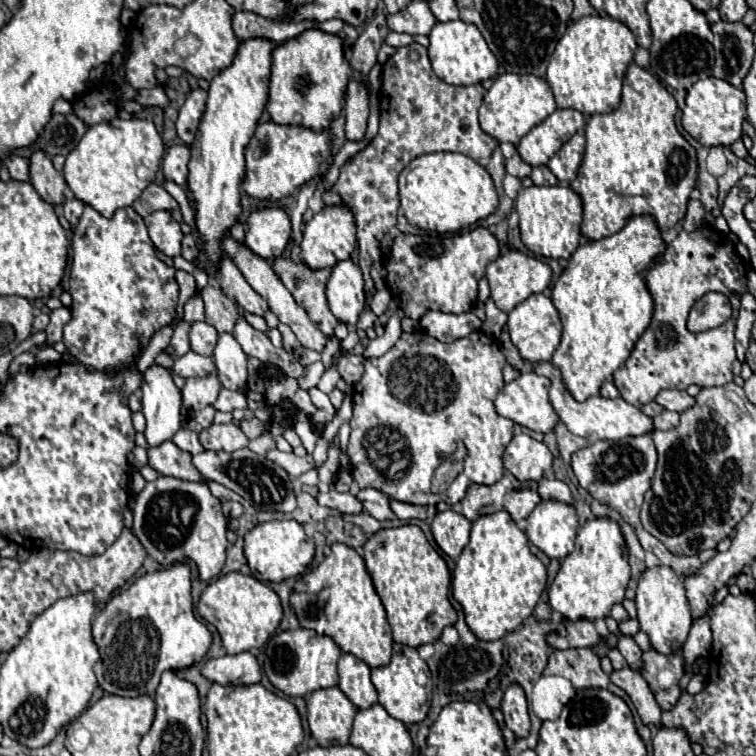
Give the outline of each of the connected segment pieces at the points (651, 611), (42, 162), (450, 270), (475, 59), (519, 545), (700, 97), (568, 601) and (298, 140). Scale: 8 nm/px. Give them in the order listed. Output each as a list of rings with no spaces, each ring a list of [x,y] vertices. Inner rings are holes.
[[[653,566],[647,568],[641,576],[639,576],[639,586],[637,586],[637,620],[641,624],[641,630],[647,632],[651,646],[657,652],[663,654],[671,654],[675,652],[679,646],[685,644],[693,616],[689,610],[689,602],[685,596],[685,588],[683,588],[683,580],[669,568],[669,566]]]
[[[35,150],[31,154],[31,162],[29,162],[29,170],[31,170],[31,178],[29,182],[33,184],[33,188],[39,192],[39,196],[49,202],[49,204],[61,204],[63,198],[65,198],[65,178],[61,172],[57,172],[53,168],[53,162],[51,158],[41,152],[41,150]]]
[[[487,228],[451,236],[413,236],[399,234],[393,240],[389,256],[383,260],[387,270],[387,288],[399,300],[407,318],[419,320],[427,310],[469,312],[477,302],[477,282],[485,276],[487,264],[499,258],[499,242]]]
[[[451,20],[451,22],[437,22],[429,34],[429,58],[433,64],[435,74],[445,80],[447,84],[465,86],[465,84],[477,84],[487,78],[497,76],[497,58],[489,50],[485,38],[477,30],[477,26],[467,24],[463,20]]]
[[[501,510],[479,516],[475,520],[471,530],[471,540],[455,562],[451,590],[453,598],[463,606],[465,622],[475,632],[475,636],[481,640],[499,640],[507,632],[517,630],[533,614],[533,608],[539,602],[541,592],[545,590],[545,582],[547,582],[547,570],[543,562],[531,552],[527,534],[513,522],[513,518],[505,510]]]
[[[709,76],[705,80],[695,82],[687,92],[687,106],[683,108],[681,124],[697,142],[711,148],[711,146],[731,146],[735,140],[739,140],[743,134],[741,124],[745,118],[747,112],[743,90],[731,86],[725,80]]]
[[[611,518],[587,520],[575,538],[575,550],[561,560],[555,582],[549,588],[549,604],[567,620],[605,618],[613,604],[623,602],[625,588],[631,578],[627,544],[619,524]]]
[[[271,120],[259,122],[253,138],[245,146],[247,170],[243,190],[259,200],[281,200],[291,196],[301,188],[301,184],[309,182],[319,172],[321,162],[331,158],[331,146],[331,130],[315,132],[307,126],[285,126]]]

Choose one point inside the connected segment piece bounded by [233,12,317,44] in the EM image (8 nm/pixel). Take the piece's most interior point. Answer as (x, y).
(246, 24)

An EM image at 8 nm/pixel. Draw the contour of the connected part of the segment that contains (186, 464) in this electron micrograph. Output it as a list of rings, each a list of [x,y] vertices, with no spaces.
[[[167,440],[159,446],[147,448],[147,454],[149,454],[149,466],[153,466],[159,474],[201,482],[199,472],[191,464],[191,454],[181,450],[179,446],[175,446],[171,440]]]

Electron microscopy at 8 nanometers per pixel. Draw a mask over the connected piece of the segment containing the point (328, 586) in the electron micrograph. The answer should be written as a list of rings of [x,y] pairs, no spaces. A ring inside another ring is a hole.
[[[333,544],[331,554],[303,576],[307,590],[291,594],[291,606],[303,628],[331,636],[343,652],[357,656],[371,668],[385,666],[391,660],[391,628],[379,594],[365,568],[365,560],[347,544]]]

